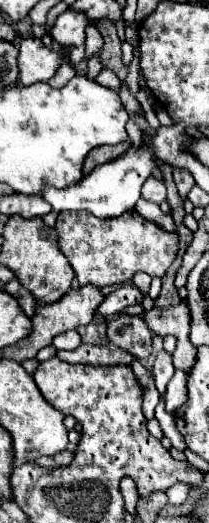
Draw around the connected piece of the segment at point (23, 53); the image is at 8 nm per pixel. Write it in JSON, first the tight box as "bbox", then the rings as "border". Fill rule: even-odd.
{"bbox":[18,38,62,86],"border":[[[26,38],[20,42],[18,54],[18,84],[30,86],[34,82],[48,82],[60,66],[62,54],[46,48],[38,38]]]}

